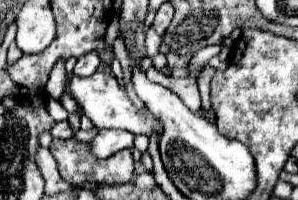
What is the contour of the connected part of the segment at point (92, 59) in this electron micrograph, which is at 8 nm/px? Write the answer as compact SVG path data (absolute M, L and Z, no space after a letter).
M89 52L77 60L73 72L77 76L91 76L99 64L101 64L101 60L99 60L97 52Z

